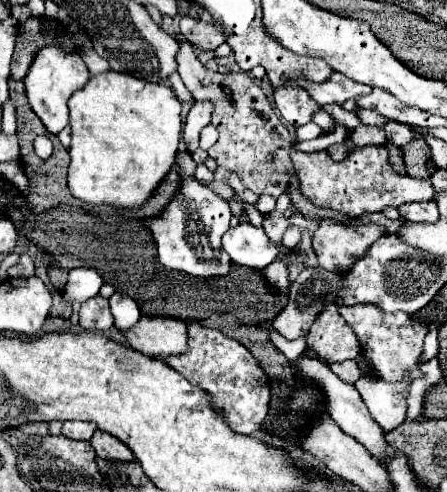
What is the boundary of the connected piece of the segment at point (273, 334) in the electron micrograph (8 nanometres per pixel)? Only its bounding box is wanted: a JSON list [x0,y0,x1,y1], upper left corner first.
[265,320,306,361]

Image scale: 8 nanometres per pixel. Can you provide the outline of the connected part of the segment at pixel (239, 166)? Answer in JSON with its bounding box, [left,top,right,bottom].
[177,34,293,198]

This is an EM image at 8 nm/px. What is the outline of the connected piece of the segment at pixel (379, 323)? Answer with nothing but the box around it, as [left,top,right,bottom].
[341,306,427,382]

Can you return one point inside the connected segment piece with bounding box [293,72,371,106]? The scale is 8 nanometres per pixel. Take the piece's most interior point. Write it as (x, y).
(338, 89)

